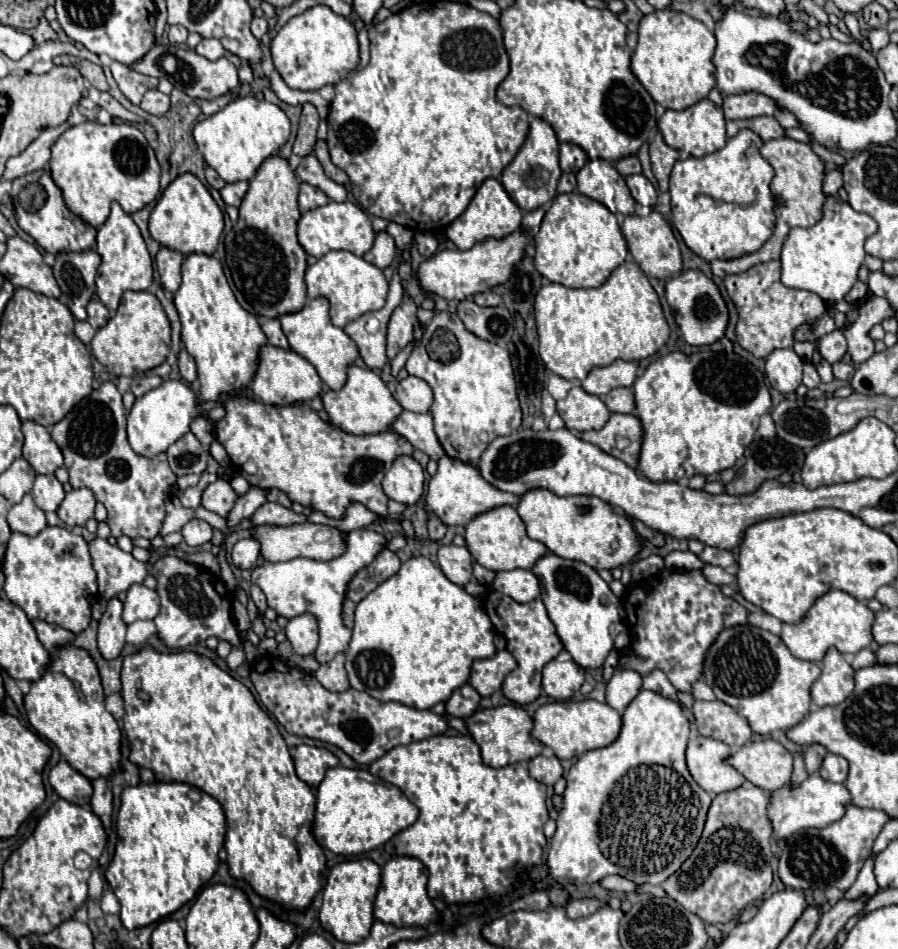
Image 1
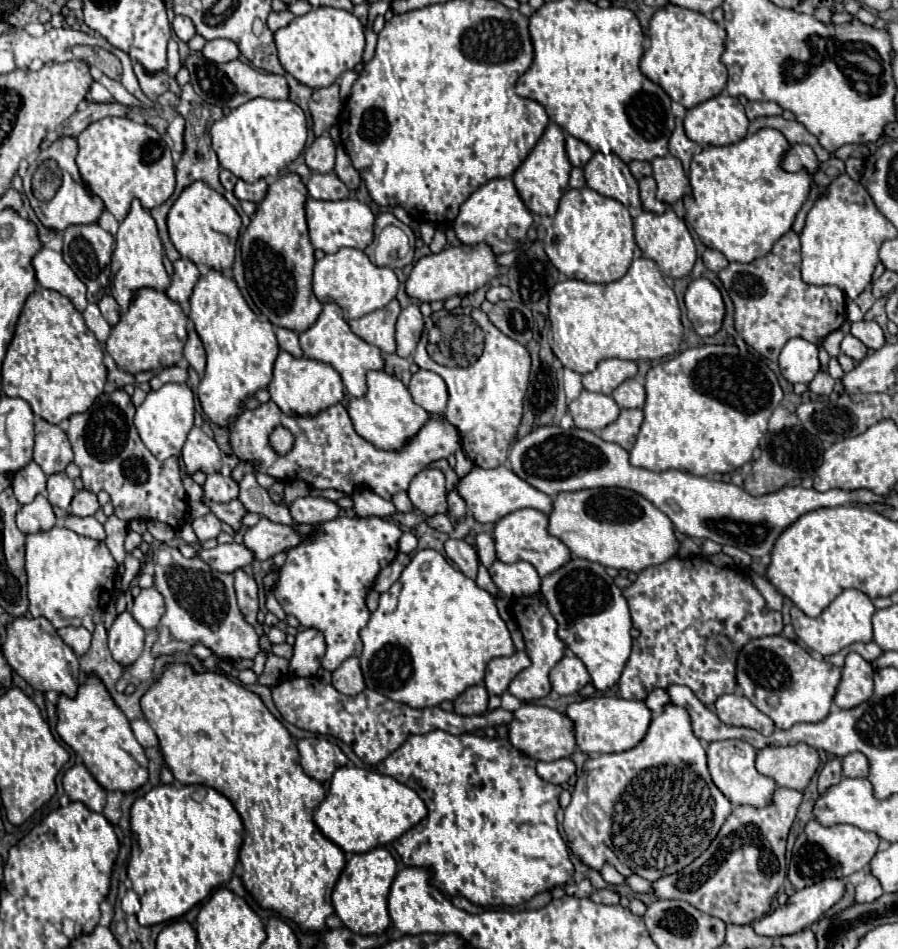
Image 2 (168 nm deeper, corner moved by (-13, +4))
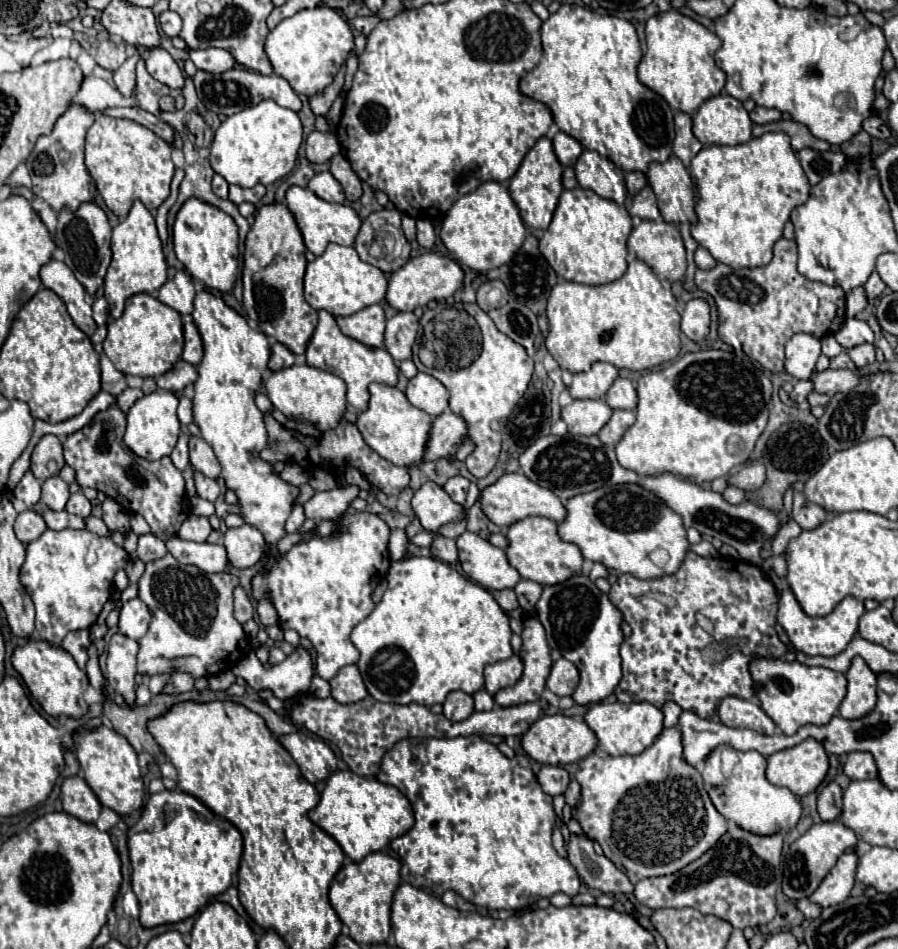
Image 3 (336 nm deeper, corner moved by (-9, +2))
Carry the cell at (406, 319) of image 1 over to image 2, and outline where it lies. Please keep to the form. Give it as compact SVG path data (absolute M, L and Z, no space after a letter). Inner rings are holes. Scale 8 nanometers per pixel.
M413 303L413 305L405 307L397 319L397 329L395 329L397 355L409 357L415 351L421 333L423 333L423 315L419 311L419 305Z

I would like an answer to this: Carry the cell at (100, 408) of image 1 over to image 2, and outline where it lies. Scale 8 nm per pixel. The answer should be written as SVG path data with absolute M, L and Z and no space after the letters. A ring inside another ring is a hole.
M117 389L109 395L103 393L89 411L69 417L67 437L75 453L73 461L81 469L85 489L91 493L109 493L119 519L159 519L171 527L179 527L187 515L187 493L179 475L179 459L169 457L159 461L139 439L133 415L131 397L123 389Z

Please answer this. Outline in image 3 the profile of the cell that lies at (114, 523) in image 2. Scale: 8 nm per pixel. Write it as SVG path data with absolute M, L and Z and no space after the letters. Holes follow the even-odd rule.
M87 517L85 519L87 523L87 529L95 535L101 535L101 537L111 537L111 531L107 529L107 525L103 523L103 519L97 519L97 517Z

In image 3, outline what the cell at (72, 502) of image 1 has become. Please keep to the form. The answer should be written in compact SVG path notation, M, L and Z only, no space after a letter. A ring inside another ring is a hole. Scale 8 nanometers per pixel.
M83 493L71 495L65 509L69 513L73 513L73 515L79 515L79 517L89 517L91 515L91 503L89 503L89 499Z

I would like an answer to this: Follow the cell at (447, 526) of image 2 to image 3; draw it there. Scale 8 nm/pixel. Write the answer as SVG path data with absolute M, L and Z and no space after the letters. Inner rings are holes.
M465 531L457 537L457 547L463 571L479 585L493 591L503 591L515 589L515 585L521 581L517 569L513 569L503 557L503 549L493 547L479 535Z

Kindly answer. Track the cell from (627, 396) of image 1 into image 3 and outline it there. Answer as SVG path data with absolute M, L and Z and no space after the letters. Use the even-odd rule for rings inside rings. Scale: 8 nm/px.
M619 377L605 395L605 401L611 409L635 409L637 407L637 391L631 379Z

